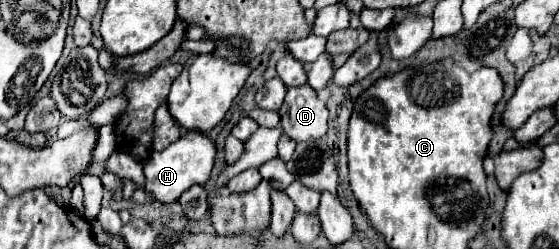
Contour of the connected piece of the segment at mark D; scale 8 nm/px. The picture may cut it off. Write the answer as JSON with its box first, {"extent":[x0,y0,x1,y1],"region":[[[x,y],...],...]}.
{"extent":[280,84,328,142],"region":[[[308,84],[288,88],[286,100],[280,108],[280,118],[282,132],[294,138],[296,142],[324,138],[328,130],[326,104],[316,96],[316,92]]]}

